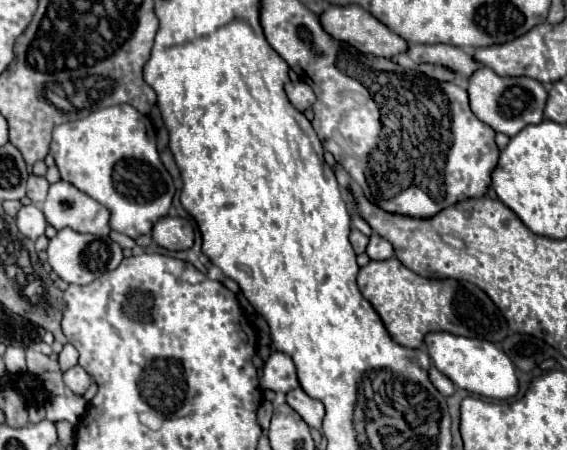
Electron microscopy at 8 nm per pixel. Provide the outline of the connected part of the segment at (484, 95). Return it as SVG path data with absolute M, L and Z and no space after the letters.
M481 67L471 75L467 93L469 93L469 101L471 101L471 111L475 113L475 117L481 119L483 123L487 123L497 133L505 133L511 137L511 135L517 135L523 127L543 121L547 89L537 79L499 77L499 75L495 75L495 71L491 71L491 67Z

